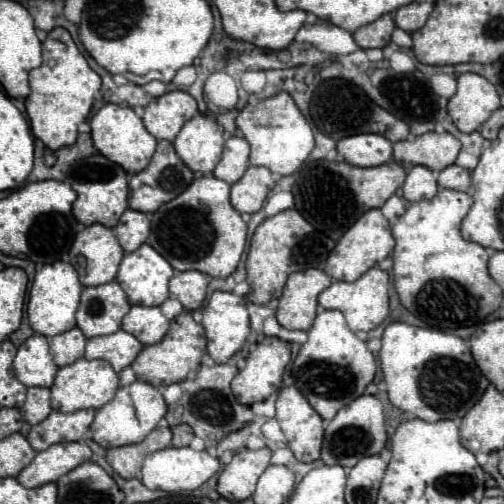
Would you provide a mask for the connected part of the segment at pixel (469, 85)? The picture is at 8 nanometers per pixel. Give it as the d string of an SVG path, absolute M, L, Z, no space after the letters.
M461 74L457 78L457 92L449 100L449 116L461 132L475 132L499 108L499 94L495 86L479 74Z

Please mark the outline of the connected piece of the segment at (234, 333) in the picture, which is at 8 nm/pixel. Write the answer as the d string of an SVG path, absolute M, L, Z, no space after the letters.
M217 290L203 308L207 352L217 364L225 364L249 336L249 312L245 298Z

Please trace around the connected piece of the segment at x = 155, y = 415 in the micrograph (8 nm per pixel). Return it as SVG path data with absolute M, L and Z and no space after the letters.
M135 380L129 386L121 386L111 402L107 402L103 408L97 410L95 420L91 424L93 440L103 448L115 448L115 446L127 446L141 442L149 432L153 432L159 424L159 420L167 414L167 404L163 400L163 394L157 386Z

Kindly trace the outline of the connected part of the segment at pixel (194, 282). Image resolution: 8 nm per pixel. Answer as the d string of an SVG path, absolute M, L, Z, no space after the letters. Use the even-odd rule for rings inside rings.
M196 270L177 272L169 282L171 298L177 298L185 310L201 308L207 299L212 277Z

